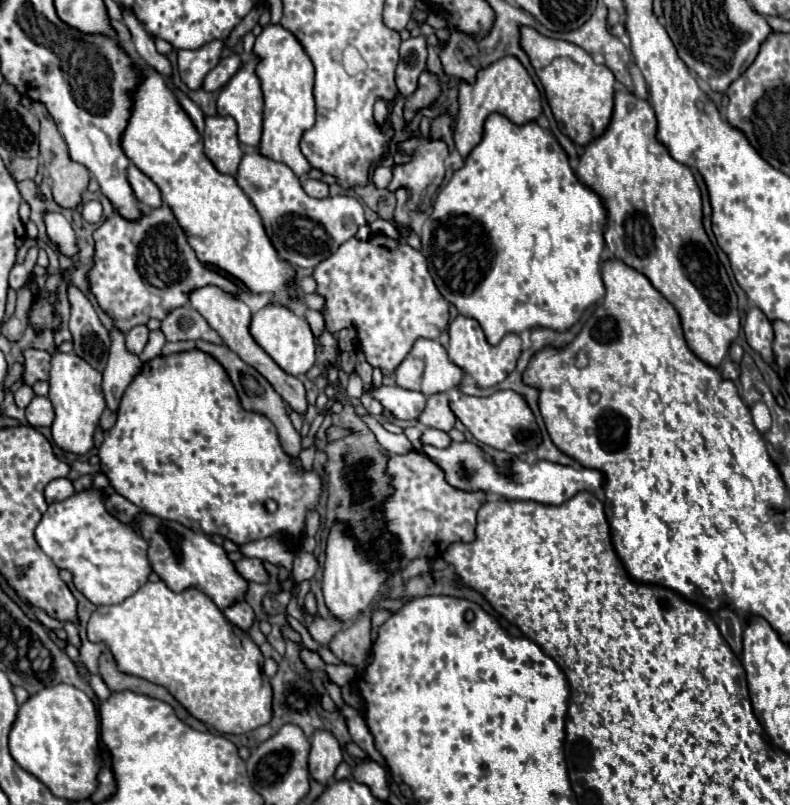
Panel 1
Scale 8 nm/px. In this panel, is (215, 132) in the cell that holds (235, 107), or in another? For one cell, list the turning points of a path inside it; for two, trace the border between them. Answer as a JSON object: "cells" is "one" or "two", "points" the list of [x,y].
{"cells":"two","points":[[217,114],[221,116],[230,116],[236,120],[238,139],[241,141],[241,144],[244,146],[244,149]]}

